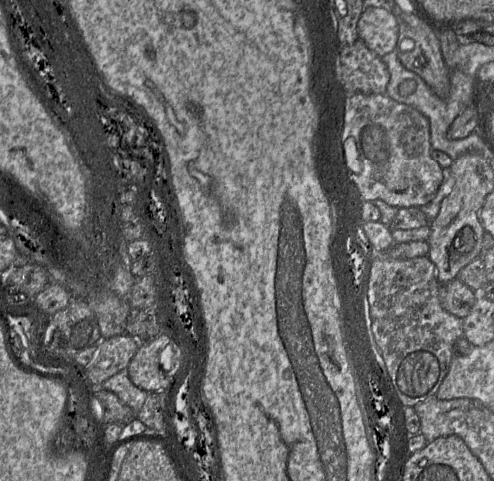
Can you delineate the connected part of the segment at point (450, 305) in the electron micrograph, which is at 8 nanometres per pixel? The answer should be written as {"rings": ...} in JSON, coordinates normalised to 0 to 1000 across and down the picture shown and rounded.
{"rings":[[[923,576],[891,590],[889,626],[901,647],[939,663],[964,628],[964,607]]]}

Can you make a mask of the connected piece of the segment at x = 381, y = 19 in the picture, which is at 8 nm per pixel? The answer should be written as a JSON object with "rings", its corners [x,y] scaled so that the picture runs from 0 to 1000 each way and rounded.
{"rings":[[[739,15],[723,48],[723,64],[739,94],[767,119],[800,104],[806,50],[783,15]]]}

